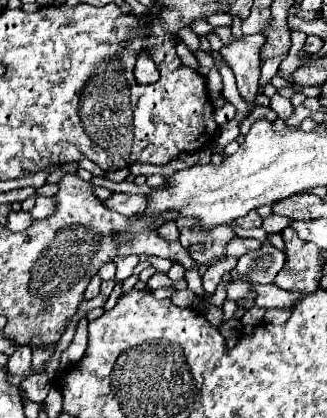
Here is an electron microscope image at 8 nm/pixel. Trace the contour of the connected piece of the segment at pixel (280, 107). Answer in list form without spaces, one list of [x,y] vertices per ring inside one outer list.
[[[274,94],[274,96],[270,98],[270,106],[268,106],[268,108],[272,108],[272,110],[278,114],[280,120],[288,120],[288,118],[292,116],[292,112],[294,112],[292,100],[290,100],[290,98],[284,98],[284,96],[280,96],[280,94]]]

